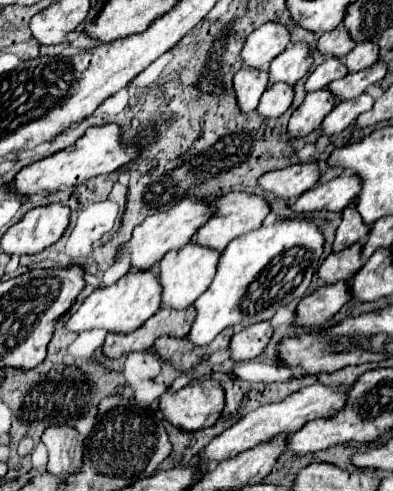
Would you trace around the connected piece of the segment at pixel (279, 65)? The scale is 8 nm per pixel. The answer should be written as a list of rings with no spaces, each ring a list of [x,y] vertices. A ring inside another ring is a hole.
[[[305,41],[299,43],[291,43],[283,53],[279,53],[269,69],[269,83],[289,83],[295,85],[309,69],[311,69],[311,45]]]

